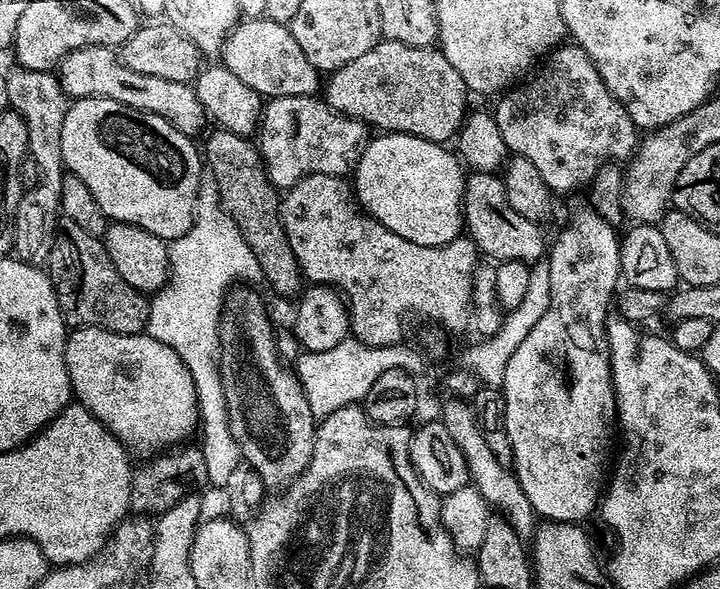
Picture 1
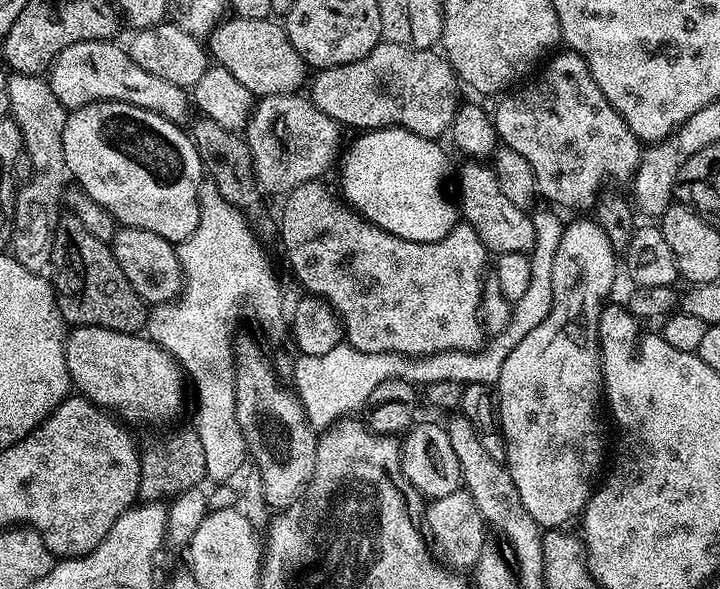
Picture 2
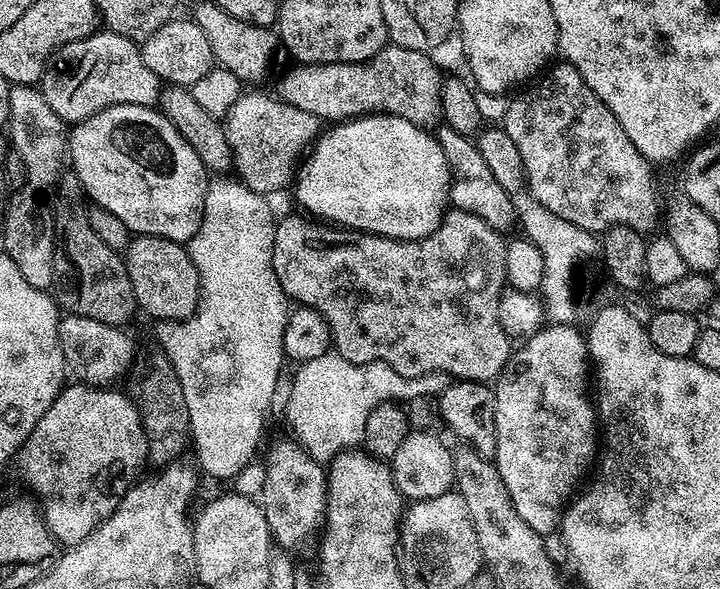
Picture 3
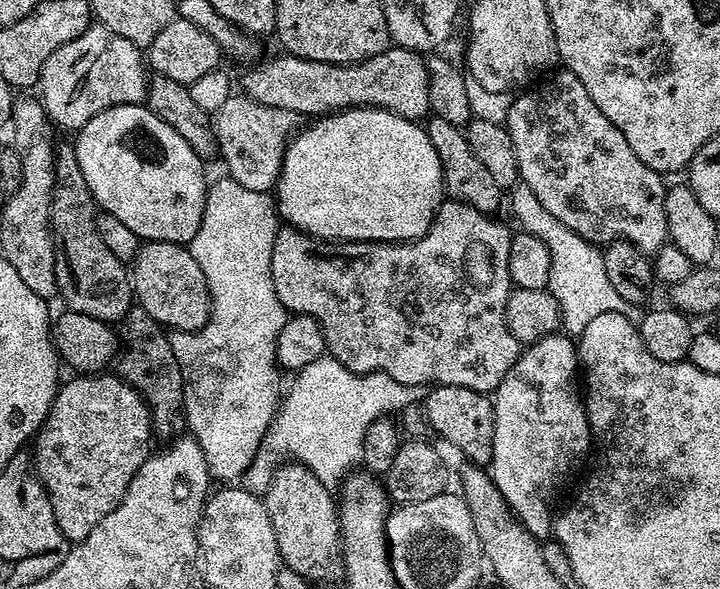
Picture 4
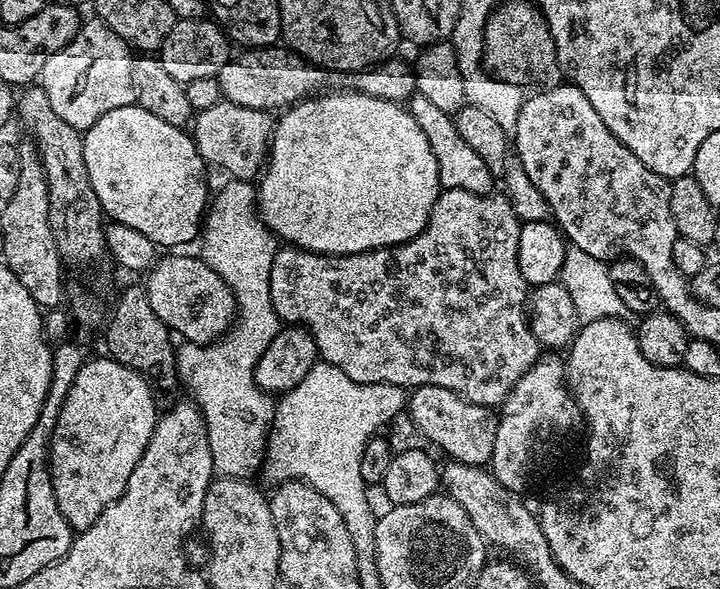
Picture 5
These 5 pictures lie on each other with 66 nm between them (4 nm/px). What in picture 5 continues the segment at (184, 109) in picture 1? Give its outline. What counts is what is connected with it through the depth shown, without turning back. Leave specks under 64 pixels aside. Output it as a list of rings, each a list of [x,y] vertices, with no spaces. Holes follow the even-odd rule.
[[[99,18],[91,19],[85,19],[81,23],[78,34],[70,43],[62,46],[62,50],[46,58],[38,77],[39,87],[44,89],[46,98],[50,98],[50,107],[54,109],[54,114],[58,114],[62,122],[74,126],[82,134],[87,132],[90,126],[94,126],[94,122],[98,122],[102,114],[110,114],[110,110],[118,110],[118,106],[130,106],[136,103],[130,63],[134,56],[133,49],[128,47],[125,40],[118,38],[118,34],[114,34],[114,30],[110,30],[110,26],[103,24]]]

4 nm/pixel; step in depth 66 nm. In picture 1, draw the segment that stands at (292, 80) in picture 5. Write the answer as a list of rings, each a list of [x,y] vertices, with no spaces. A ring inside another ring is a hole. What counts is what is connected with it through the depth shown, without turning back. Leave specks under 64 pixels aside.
[[[381,39],[380,43],[374,46],[374,50],[366,50],[362,58],[354,58],[354,62],[346,62],[346,66],[331,73],[323,85],[322,96],[334,111],[342,113],[343,116],[353,116],[366,126],[373,129],[376,127],[381,133],[401,132],[426,138],[435,144],[444,144],[451,136],[453,139],[459,133],[470,108],[470,93],[464,87],[464,80],[458,70],[454,70],[454,66],[446,62],[439,47],[419,48],[386,39]]]

